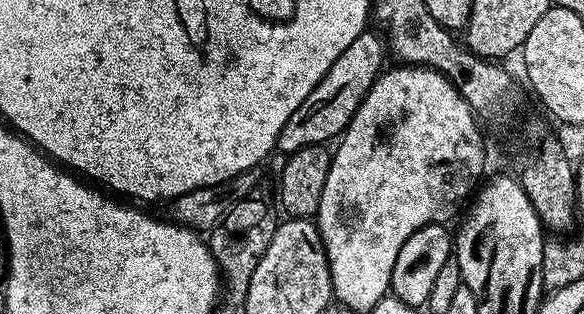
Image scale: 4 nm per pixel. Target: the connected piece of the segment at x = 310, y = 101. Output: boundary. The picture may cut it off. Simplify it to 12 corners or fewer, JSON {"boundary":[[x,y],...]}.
{"boundary":[[367,30],[284,122],[287,156],[345,131],[388,60]]}

